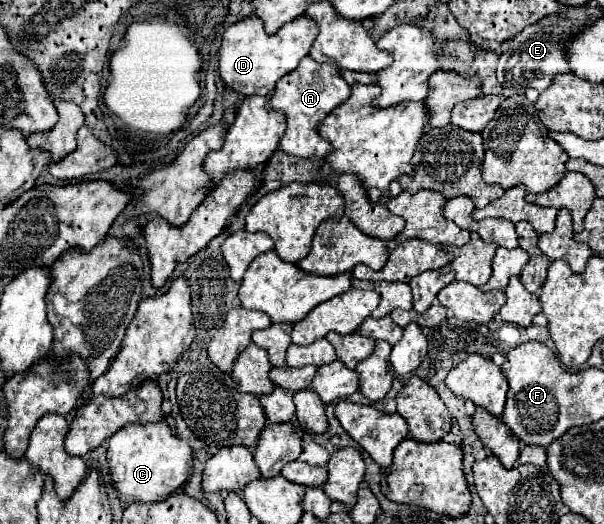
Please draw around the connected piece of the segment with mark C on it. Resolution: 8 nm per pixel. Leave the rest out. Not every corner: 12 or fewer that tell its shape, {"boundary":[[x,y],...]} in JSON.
{"boundary":[[165,420],[107,442],[123,504],[159,502],[191,474],[193,452]]}

